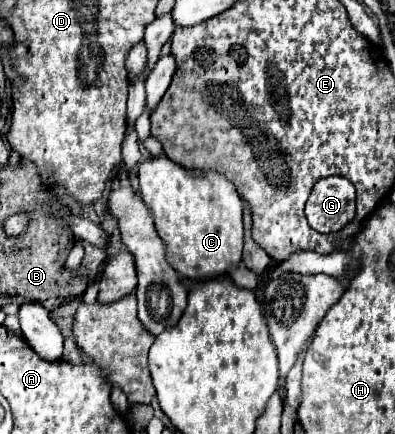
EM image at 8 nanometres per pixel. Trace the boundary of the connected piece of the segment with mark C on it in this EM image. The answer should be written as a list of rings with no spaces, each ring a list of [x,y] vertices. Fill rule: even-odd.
[[[160,154],[138,166],[138,178],[140,194],[152,208],[156,232],[166,246],[166,260],[174,264],[176,272],[194,280],[204,280],[222,276],[230,266],[238,266],[242,262],[242,198],[234,184],[226,180],[226,176],[218,172],[190,172],[166,158],[166,154]]]

